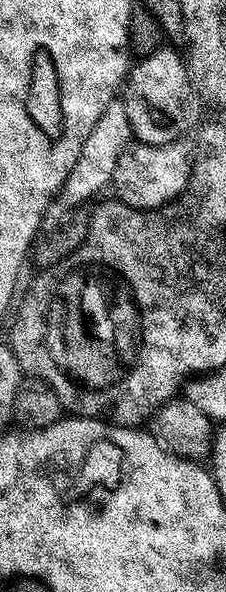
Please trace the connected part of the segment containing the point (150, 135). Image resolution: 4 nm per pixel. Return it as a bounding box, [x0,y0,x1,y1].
[121,45,205,145]

